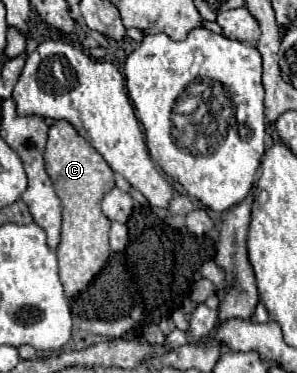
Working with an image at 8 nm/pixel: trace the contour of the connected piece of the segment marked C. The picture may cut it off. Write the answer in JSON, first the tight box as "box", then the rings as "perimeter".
{"box":[45,121,115,300],"perimeter":[[[53,121],[45,149],[45,169],[63,203],[63,229],[57,246],[59,277],[65,295],[72,300],[103,269],[111,255],[109,229],[111,221],[101,211],[103,197],[115,187],[115,173],[95,151],[95,147],[77,133],[69,121]]]}

